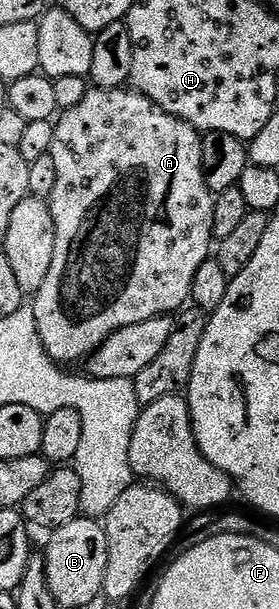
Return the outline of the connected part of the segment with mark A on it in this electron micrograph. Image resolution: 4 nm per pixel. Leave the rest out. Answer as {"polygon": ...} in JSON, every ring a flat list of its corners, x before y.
{"polygon":[[133,88,87,89,84,100,80,100,76,108,68,108,57,115,49,154,56,163,56,188,52,188,52,196,48,199,52,220,56,224,56,252,52,252,52,268,48,268,48,277,44,279,40,292,33,295,32,305,36,328,48,356,59,364,67,364,66,362,78,362,81,358,82,361,89,359,90,355,102,347,104,340,108,340,108,336,112,336,120,328,173,315,173,310,181,311,191,301,192,280,196,280,200,264,211,257,212,247,216,242,212,232,215,195,211,194,202,171,202,134,184,120,164,112,164,108,160,108,155,102,148,100,148,96,139,94]]}

